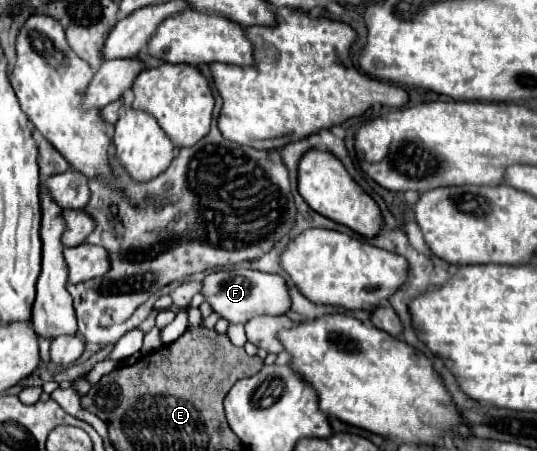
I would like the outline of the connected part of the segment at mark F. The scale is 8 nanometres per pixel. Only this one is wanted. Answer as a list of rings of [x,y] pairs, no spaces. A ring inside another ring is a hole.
[[[225,269],[211,273],[203,279],[201,293],[207,297],[213,311],[231,323],[247,323],[257,315],[285,315],[291,309],[291,297],[285,279],[253,269]]]

